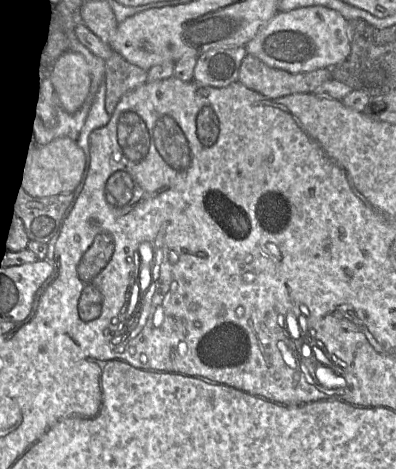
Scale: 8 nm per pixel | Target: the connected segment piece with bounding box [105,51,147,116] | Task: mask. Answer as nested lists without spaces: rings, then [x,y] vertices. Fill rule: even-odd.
[[[114,52],[105,60],[105,110],[111,116],[120,99],[146,83],[147,71]]]

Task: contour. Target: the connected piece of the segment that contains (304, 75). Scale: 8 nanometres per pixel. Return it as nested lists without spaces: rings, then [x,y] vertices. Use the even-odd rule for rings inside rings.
[[[246,54],[239,68],[238,81],[266,98],[277,99],[296,93],[314,93],[330,78],[330,69],[289,73],[269,67],[257,57]]]

